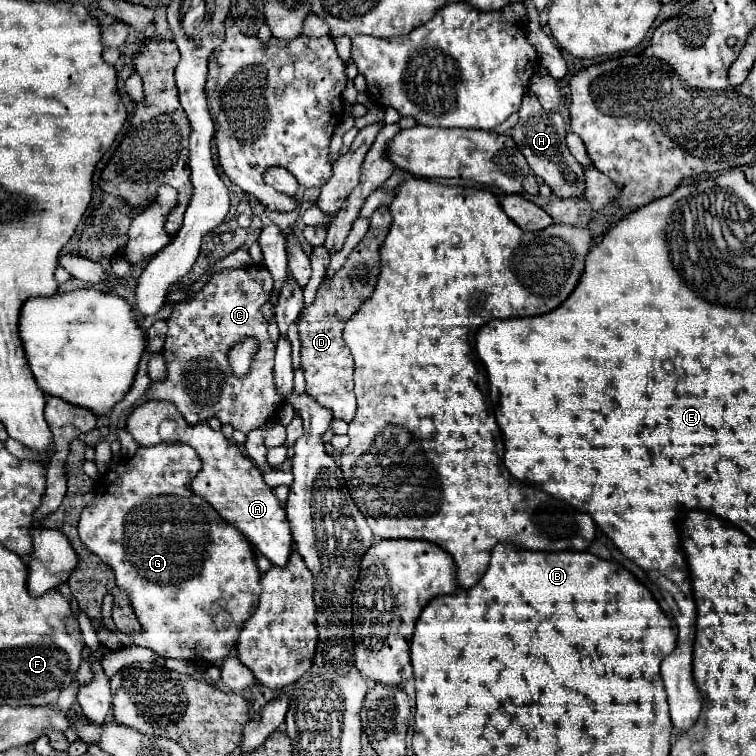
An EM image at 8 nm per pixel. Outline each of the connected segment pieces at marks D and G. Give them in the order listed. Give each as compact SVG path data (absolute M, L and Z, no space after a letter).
M381 205L371 217L371 227L365 239L351 251L343 269L331 281L323 281L323 285L317 291L315 303L309 305L309 309L305 309L299 317L301 363L305 369L307 391L311 397L317 399L317 403L321 403L323 407L329 407L335 419L343 419L347 423L355 417L357 403L353 393L355 365L353 365L349 347L343 341L343 327L345 327L345 321L349 321L359 311L359 307L371 297L375 289L377 277L381 273L379 249L389 233L389 227L391 227L391 211L389 207Z
M159 443L159 445L153 445L153 447L139 447L133 457L129 457L127 461L121 461L115 469L107 471L105 475L101 475L97 479L95 499L83 509L77 531L79 531L79 537L81 537L83 545L87 545L87 549L91 549L95 555L99 555L101 561L107 563L113 569L115 583L121 585L131 597L131 609L133 609L133 613L135 613L135 617L141 625L141 635L135 635L135 637L121 635L121 641L127 647L131 647L131 645L147 647L147 649L155 651L159 657L165 657L165 659L183 659L183 661L191 661L191 663L221 663L229 655L229 651L237 645L237 637L239 637L239 631L241 631L243 623L253 615L253 611L257 607L259 593L261 593L261 585L259 585L261 573L259 573L259 567L257 567L257 561L255 561L255 549L245 539L245 535L241 531L237 531L233 525L229 525L227 521L223 521L219 517L219 513L207 501L203 501L201 497L197 497L191 491L189 483L199 473L199 469L201 469L201 459L199 459L199 455L195 453L195 449L191 445L185 445L185 443Z

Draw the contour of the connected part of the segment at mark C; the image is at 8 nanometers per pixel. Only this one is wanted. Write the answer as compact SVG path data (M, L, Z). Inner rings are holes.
M263 265L261 267L245 267L245 269L221 269L211 275L207 285L201 291L197 291L193 299L173 305L173 311L167 319L167 337L165 337L165 347L163 347L163 357L165 357L169 373L167 373L165 381L151 383L147 397L173 401L175 407L185 417L185 421L189 421L189 423L199 423L199 421L217 417L217 419L221 419L223 425L231 423L235 429L249 433L249 431L261 427L263 423L271 421L283 403L283 397L277 391L275 379L273 379L275 343L271 341L271 337L267 333L267 321L261 311L261 307L269 299L271 291L273 291L273 277ZM247 337L255 339L259 349L253 355L249 373L245 377L235 377L231 371L231 365L227 361L227 351Z

